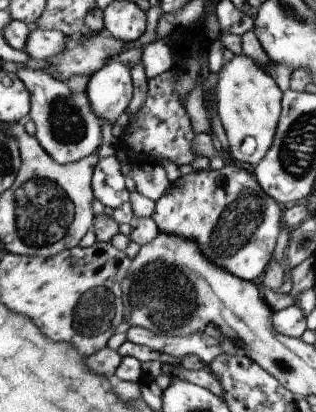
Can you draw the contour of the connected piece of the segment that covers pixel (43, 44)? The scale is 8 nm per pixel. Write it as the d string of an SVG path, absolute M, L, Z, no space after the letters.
M38 28L28 34L23 51L33 60L49 60L63 50L65 39L66 36L62 32Z

